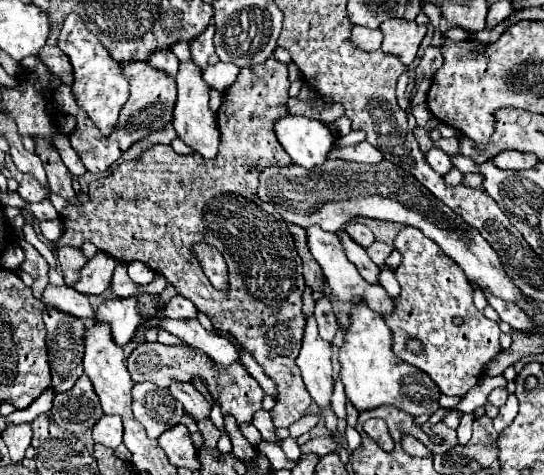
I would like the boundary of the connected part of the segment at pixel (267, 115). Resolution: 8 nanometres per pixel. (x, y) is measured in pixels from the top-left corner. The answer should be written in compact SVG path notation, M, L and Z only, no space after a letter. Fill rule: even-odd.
M269 59L263 65L243 67L237 81L223 93L223 103L217 111L221 145L217 159L204 159L199 153L177 155L171 145L155 145L135 161L123 161L107 177L89 183L89 201L81 205L67 203L63 211L67 221L65 235L57 241L59 245L81 247L85 241L91 241L99 251L117 259L119 263L141 261L151 271L161 273L175 291L189 299L201 313L205 313L213 327L229 331L235 339L255 357L263 371L277 383L279 401L271 409L273 425L276 428L289 428L311 405L311 397L305 389L305 383L297 369L297 353L301 349L301 337L305 327L305 317L301 311L301 295L305 289L301 259L297 255L291 233L283 217L267 203L257 197L257 179L259 173L267 167L291 165L291 157L281 149L273 133L273 121L287 113L285 101L289 99L289 79L287 65L277 59ZM195 241L209 241L215 245L227 265L229 265L229 291L217 293L197 269L197 261L189 257L189 245Z

